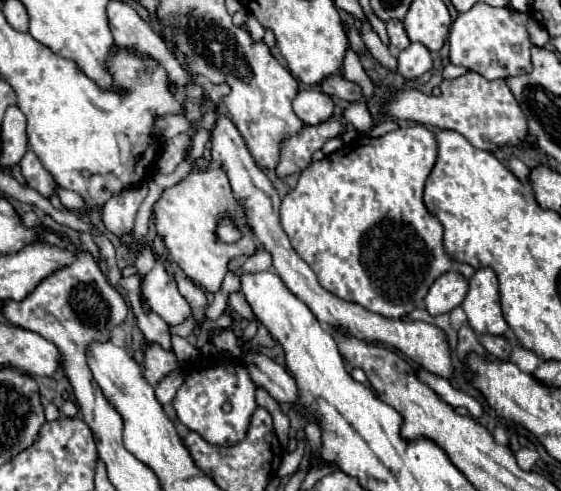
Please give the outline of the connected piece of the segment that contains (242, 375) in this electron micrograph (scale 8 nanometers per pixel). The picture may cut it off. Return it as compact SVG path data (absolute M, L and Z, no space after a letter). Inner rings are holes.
M231 362L227 366L213 366L213 368L193 368L183 382L183 386L177 390L177 396L173 398L175 412L179 420L193 432L199 432L207 442L217 446L231 446L243 440L249 428L251 414L257 408L255 402L255 384L249 378L249 372L243 364ZM231 402L231 410L223 412L223 404Z

